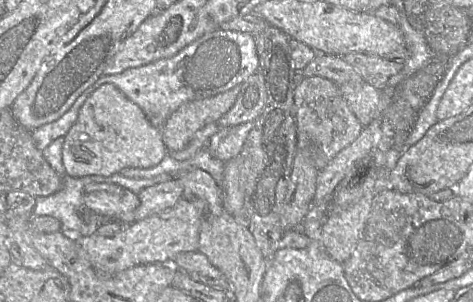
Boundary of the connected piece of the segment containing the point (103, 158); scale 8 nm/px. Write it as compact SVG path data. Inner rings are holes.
M113 84L97 88L82 105L75 124L64 136L62 161L69 177L111 176L124 168L151 168L168 154L162 138L162 130L154 127L141 108L128 99Z

